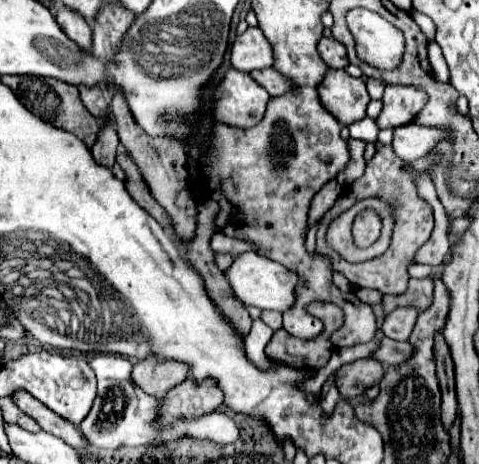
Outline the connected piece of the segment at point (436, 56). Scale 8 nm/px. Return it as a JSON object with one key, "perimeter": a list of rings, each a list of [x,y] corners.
{"perimeter":[[[436,42],[430,44],[430,50],[428,50],[428,58],[430,58],[430,64],[432,64],[432,70],[434,70],[434,76],[438,80],[448,80],[448,66],[446,66],[446,60],[440,52],[440,46]]]}

